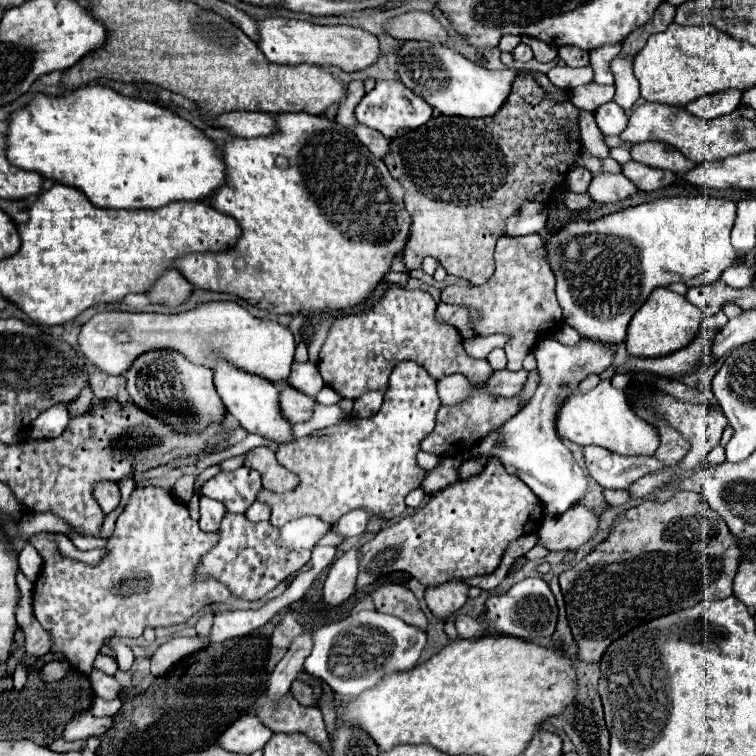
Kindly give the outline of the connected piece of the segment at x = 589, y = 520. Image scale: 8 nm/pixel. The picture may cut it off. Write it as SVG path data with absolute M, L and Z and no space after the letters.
M576 504L570 512L558 516L558 520L546 518L536 530L538 540L550 550L578 550L582 548L598 530L598 516L594 516L586 506Z

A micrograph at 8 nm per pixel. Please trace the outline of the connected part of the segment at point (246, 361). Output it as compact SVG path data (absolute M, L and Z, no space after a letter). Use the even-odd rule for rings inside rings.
M208 302L182 314L132 314L100 312L92 316L78 336L78 352L108 374L122 374L142 354L154 348L182 352L190 362L214 368L214 356L222 356L244 372L254 372L274 384L288 384L294 362L294 336L278 322L254 318L236 302ZM200 334L200 344L198 344Z

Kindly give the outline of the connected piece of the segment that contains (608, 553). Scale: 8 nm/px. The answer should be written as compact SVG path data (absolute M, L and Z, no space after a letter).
M680 492L676 494L672 500L664 502L664 504L658 504L654 500L646 500L634 508L628 508L624 512L620 512L612 524L612 530L608 534L608 538L604 542L600 542L590 554L586 554L580 562L576 562L572 568L568 568L566 572L560 574L560 586L562 586L562 594L564 594L564 600L566 600L566 612L568 612L568 622L570 622L570 628L572 628L572 634L578 642L578 648L580 648L580 658L586 660L586 662L600 662L606 648L622 638L624 634L628 634L632 628L638 628L658 616L666 616L670 612L678 612L678 610L684 610L684 608L690 608L702 600L722 600L726 596L732 596L732 582L734 582L734 576L738 572L738 564L740 564L740 548L738 548L738 540L736 536L728 530L726 522L722 520L722 516L718 516L718 512L714 512L714 508L710 508L710 504L706 504L706 498L698 496L696 492Z

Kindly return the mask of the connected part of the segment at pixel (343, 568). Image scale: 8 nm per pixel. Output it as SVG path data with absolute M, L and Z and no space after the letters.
M356 548L344 552L328 572L328 578L324 582L324 602L328 608L340 606L344 600L348 600L354 594L354 584L358 576L358 560L356 560Z

